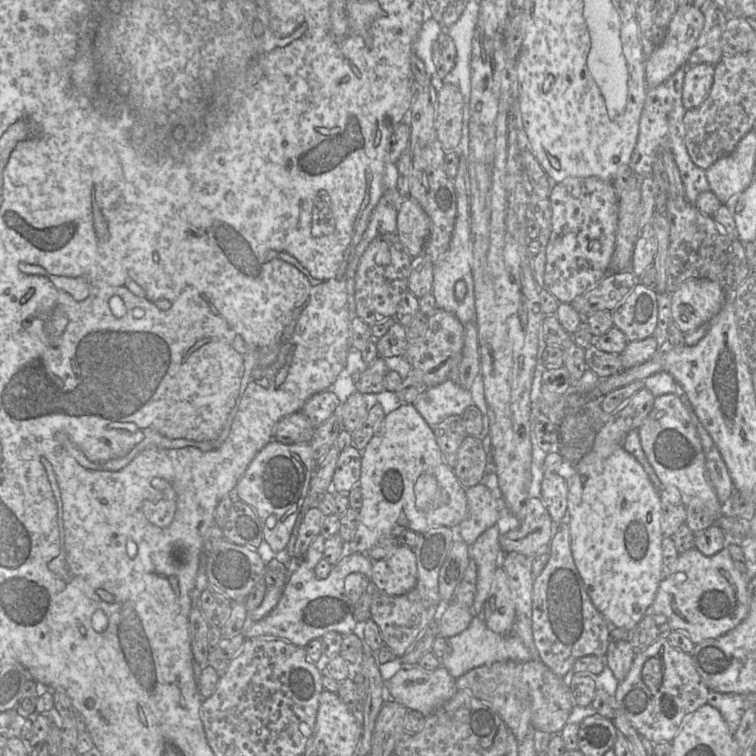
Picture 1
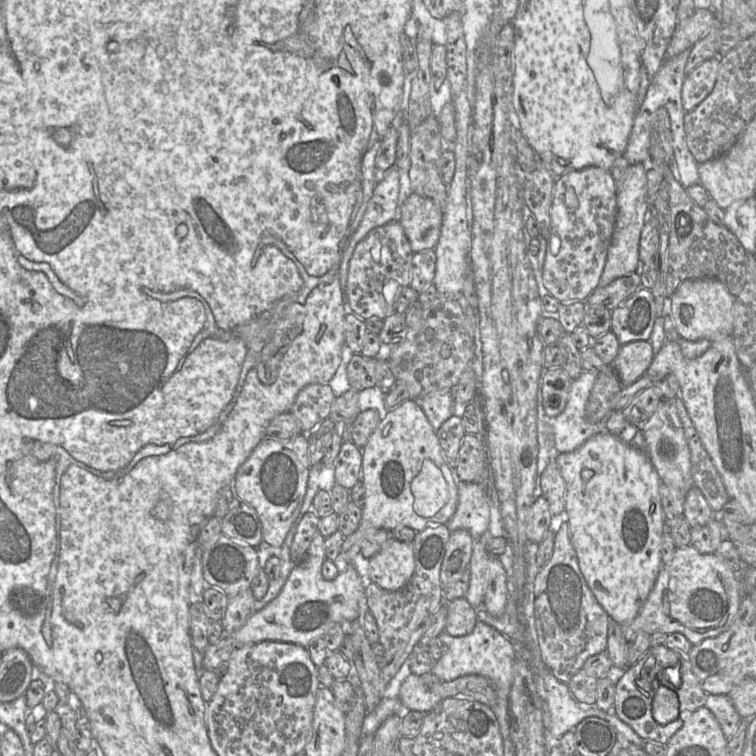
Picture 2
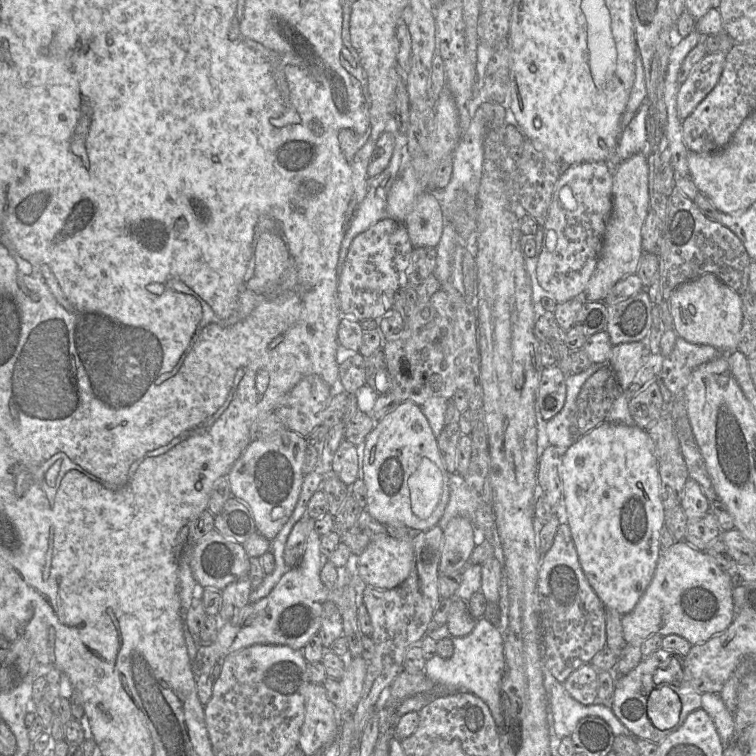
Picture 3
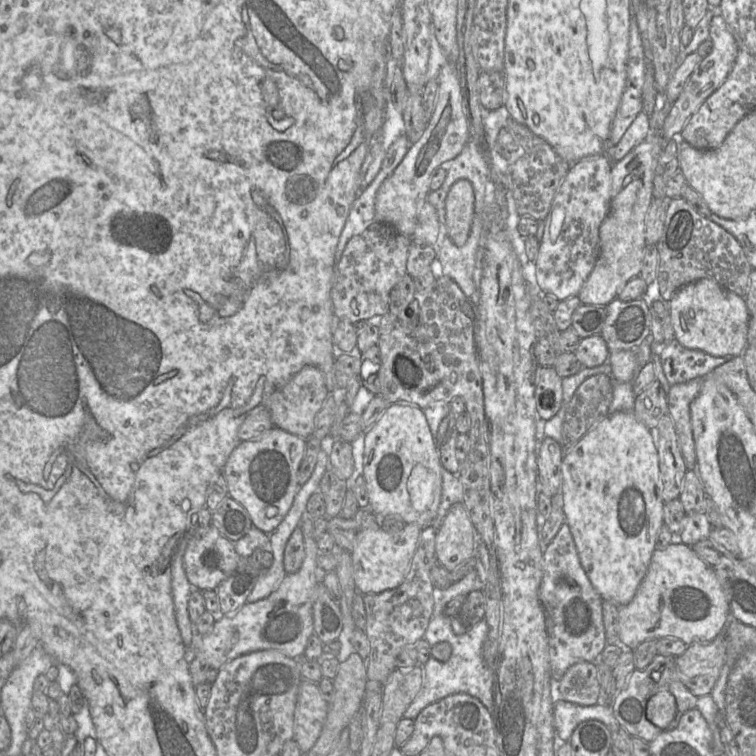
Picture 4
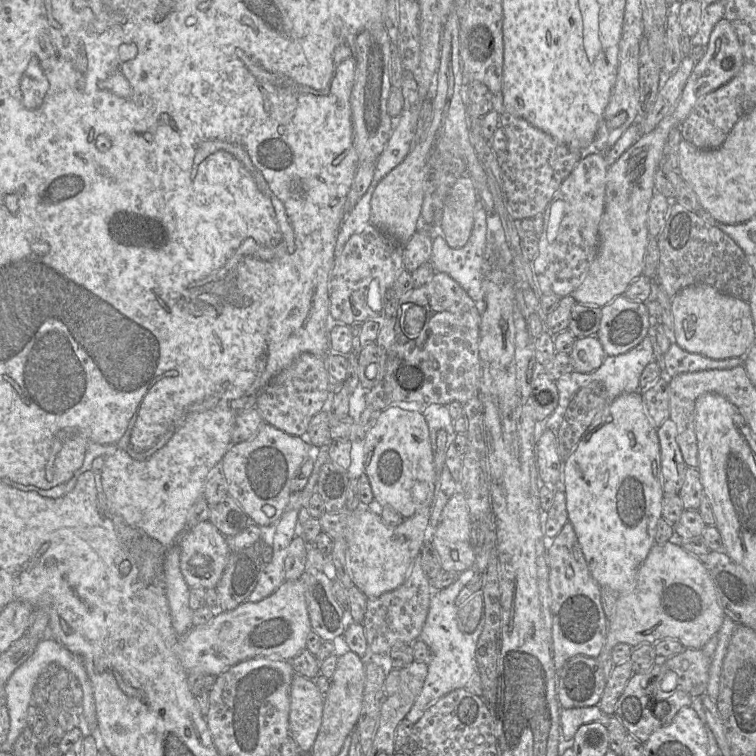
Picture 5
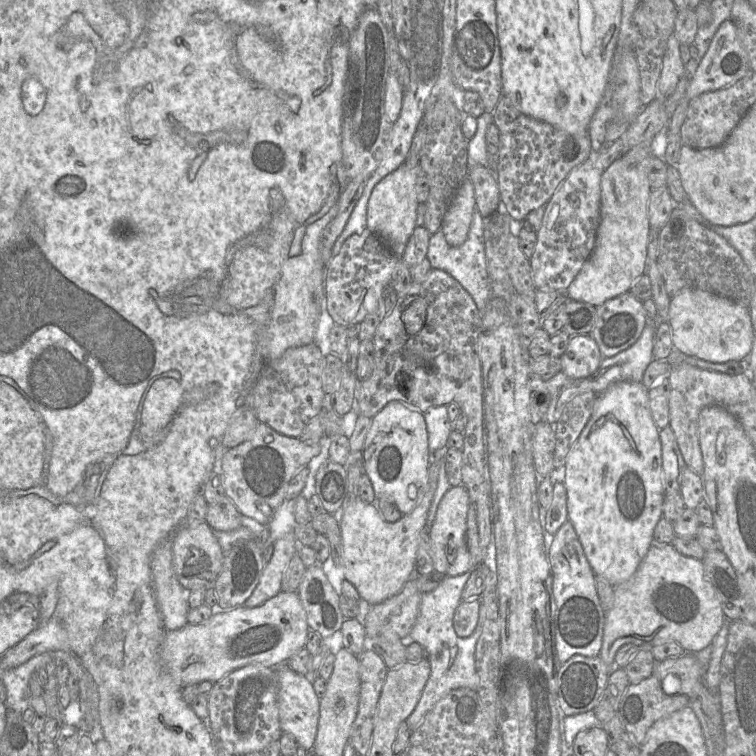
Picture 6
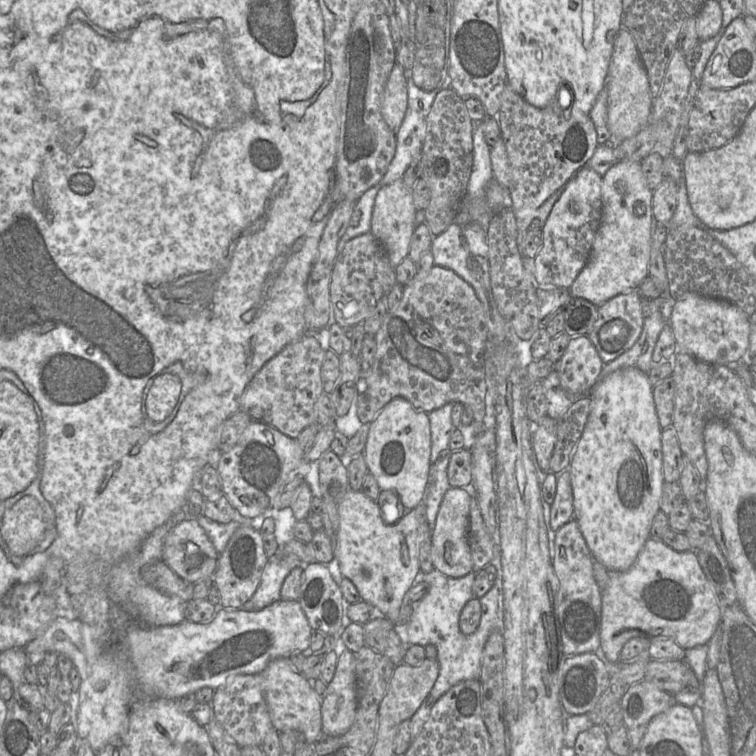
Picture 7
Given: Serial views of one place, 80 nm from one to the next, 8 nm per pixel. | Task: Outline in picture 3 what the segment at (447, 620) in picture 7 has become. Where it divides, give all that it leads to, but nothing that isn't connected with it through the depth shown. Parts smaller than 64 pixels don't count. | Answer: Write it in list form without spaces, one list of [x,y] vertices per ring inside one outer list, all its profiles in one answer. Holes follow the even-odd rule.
[[[482,617],[476,622],[473,631],[464,637],[453,636],[449,632],[447,625],[430,628],[428,635],[435,641],[450,639],[454,645],[454,652],[450,658],[445,659],[439,655],[435,655],[426,661],[425,674],[440,685],[441,688],[437,688],[437,693],[418,693],[405,698],[398,706],[398,716],[412,711],[419,712],[435,695],[470,692],[480,697],[488,705],[499,735],[499,728],[503,727],[503,716],[500,705],[500,686],[505,672],[503,634],[488,618]]]

